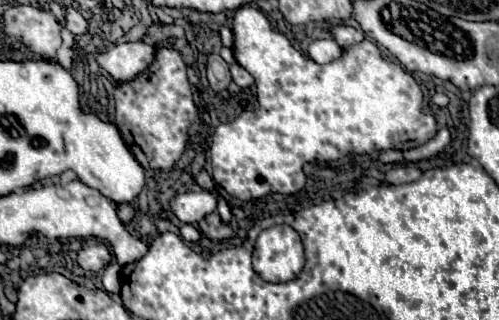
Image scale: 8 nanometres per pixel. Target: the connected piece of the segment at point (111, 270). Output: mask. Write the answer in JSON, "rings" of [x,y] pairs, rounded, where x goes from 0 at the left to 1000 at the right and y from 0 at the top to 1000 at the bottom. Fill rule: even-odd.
{"rings":[[[230,816],[210,834],[210,847],[206,847],[206,897],[210,897],[210,909],[238,916],[238,853],[242,853],[242,834]]]}

